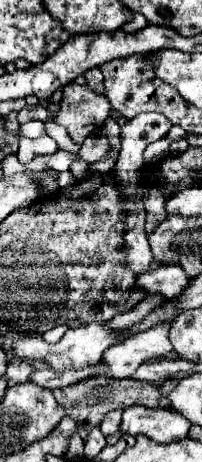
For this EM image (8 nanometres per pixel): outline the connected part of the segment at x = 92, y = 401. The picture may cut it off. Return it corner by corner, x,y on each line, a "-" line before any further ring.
94,377
94,379
80,381
76,385
64,387
64,389
56,389
54,397
56,397
56,403
66,411
66,415
78,423
78,435
82,439
86,439
88,431
100,425
102,417
112,409
126,409
130,405
158,407
160,403
160,391
154,383
142,383
142,381
132,381
132,379
122,379
118,383
116,379
108,379
108,377

